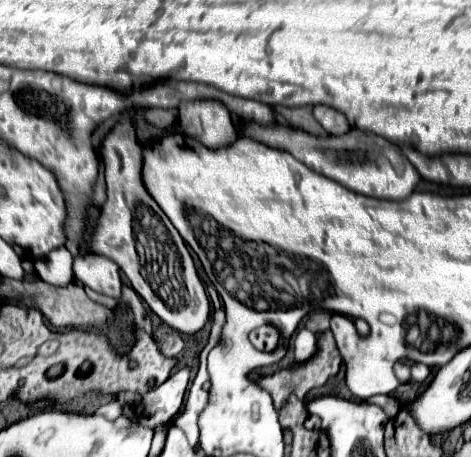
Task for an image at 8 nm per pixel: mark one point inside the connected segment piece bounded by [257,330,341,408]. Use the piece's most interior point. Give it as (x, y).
(299, 380)

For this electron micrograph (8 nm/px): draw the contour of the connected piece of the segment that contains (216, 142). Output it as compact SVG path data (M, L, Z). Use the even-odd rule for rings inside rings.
M189 100L179 106L179 120L185 134L209 148L227 146L237 140L231 114L219 100Z

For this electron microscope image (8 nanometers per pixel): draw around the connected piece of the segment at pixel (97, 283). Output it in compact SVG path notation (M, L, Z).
M75 260L83 264L75 264L73 272L75 278L81 280L91 290L105 294L109 298L121 298L121 274L119 266L109 260Z

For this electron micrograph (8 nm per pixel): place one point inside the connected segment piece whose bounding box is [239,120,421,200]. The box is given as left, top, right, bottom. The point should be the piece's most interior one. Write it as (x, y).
(362, 161)

